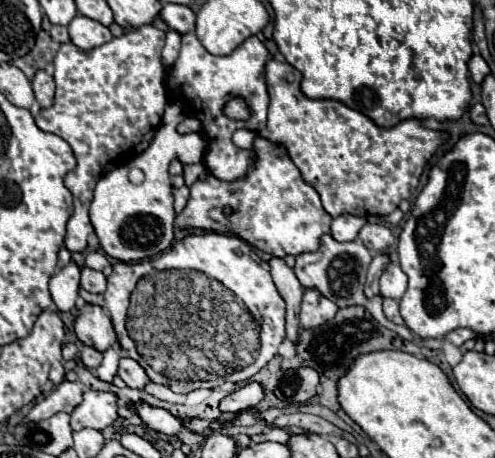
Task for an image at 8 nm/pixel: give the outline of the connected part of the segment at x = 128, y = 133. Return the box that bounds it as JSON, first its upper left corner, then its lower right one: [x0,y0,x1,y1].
[35,25,167,253]

